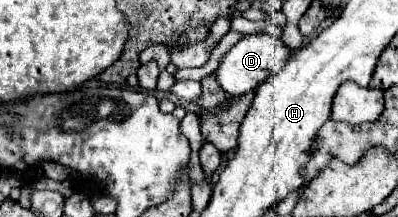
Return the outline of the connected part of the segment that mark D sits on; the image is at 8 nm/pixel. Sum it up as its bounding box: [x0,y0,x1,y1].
[215,34,293,96]

